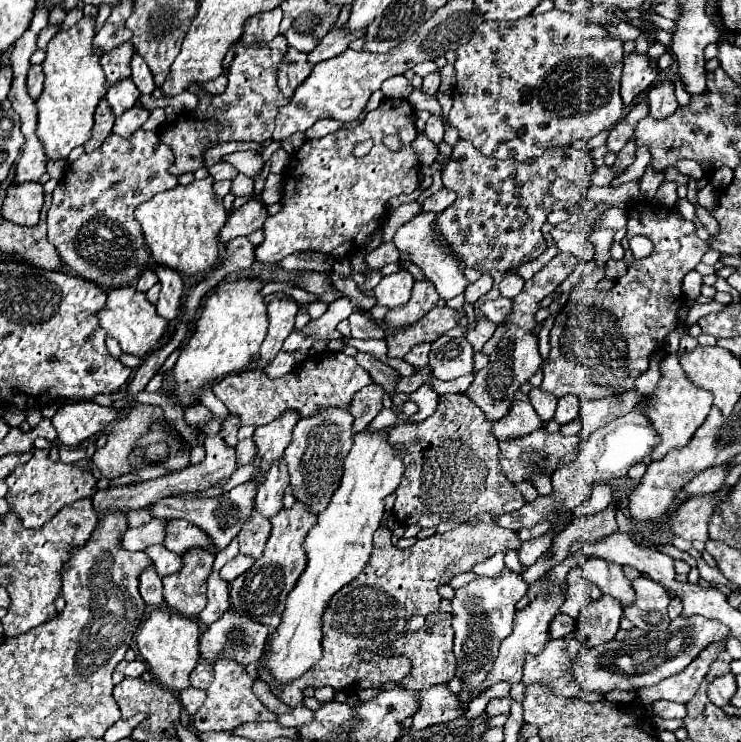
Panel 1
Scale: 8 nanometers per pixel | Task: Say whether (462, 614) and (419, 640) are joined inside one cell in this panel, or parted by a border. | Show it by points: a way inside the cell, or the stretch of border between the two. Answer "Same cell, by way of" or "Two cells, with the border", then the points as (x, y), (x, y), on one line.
Two cells, with the border (451, 614), (452, 626), (455, 630), (454, 654), (457, 660), (456, 676)

